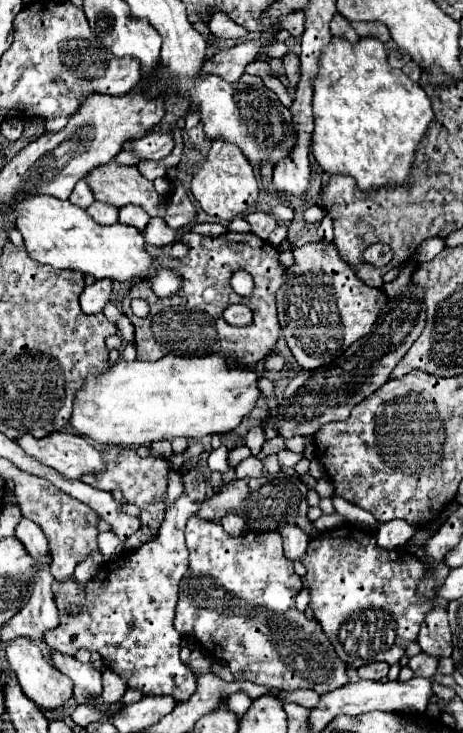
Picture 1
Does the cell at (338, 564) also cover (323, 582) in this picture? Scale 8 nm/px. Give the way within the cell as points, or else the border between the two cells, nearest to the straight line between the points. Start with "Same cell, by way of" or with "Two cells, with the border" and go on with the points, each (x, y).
Same cell, by way of (333, 574)

